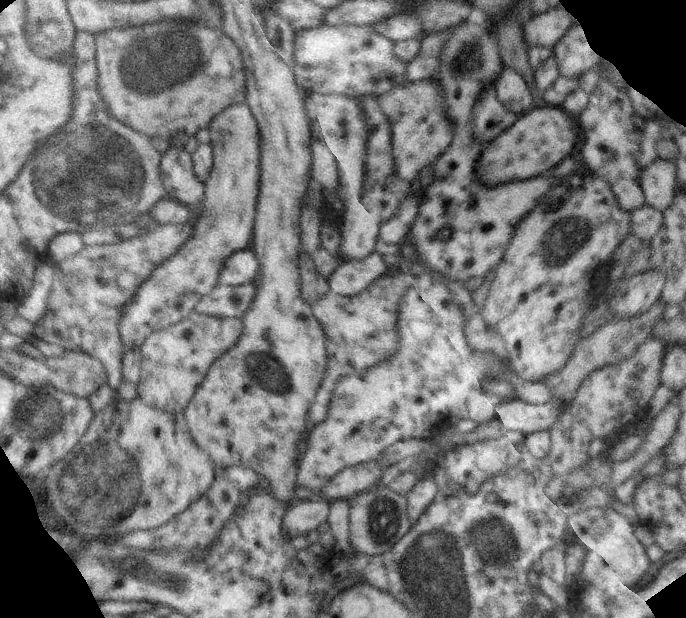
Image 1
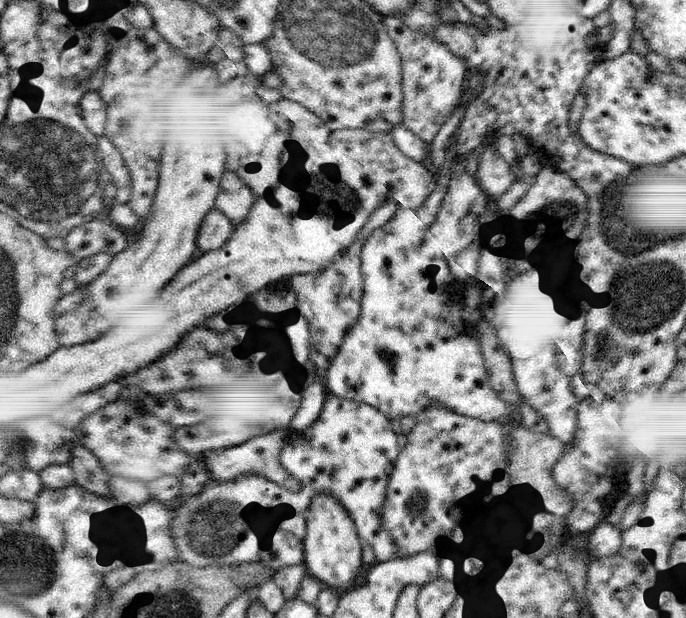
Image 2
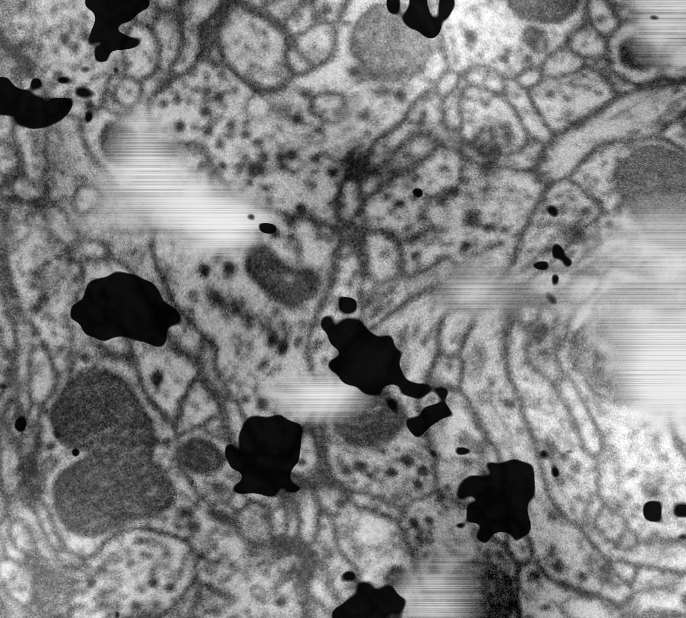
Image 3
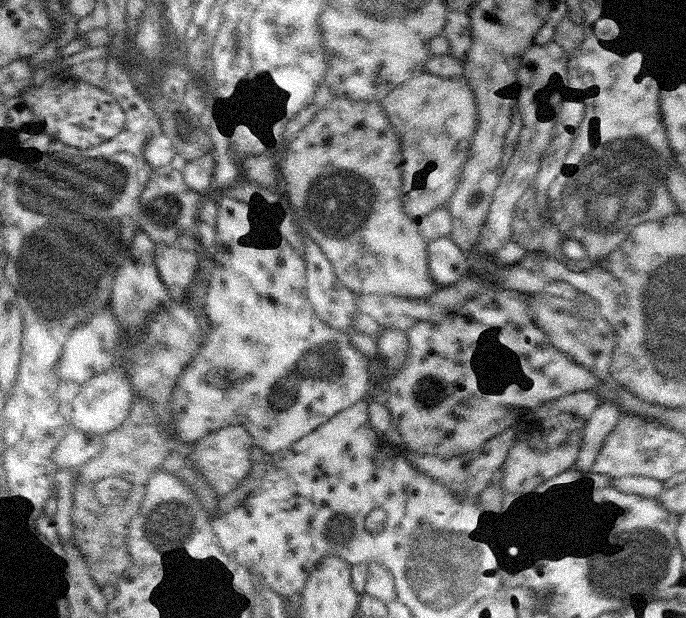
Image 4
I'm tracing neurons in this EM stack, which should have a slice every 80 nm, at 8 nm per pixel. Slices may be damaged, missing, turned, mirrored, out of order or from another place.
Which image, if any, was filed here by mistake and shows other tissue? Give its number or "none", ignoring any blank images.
none

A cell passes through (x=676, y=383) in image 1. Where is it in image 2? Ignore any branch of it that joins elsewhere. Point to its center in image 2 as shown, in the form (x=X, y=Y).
(x=603, y=541)

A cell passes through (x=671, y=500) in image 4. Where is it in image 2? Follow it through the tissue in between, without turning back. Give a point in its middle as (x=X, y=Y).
(x=0, y=509)

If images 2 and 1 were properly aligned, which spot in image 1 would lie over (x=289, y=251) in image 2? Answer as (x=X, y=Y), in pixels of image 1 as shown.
(x=291, y=315)

